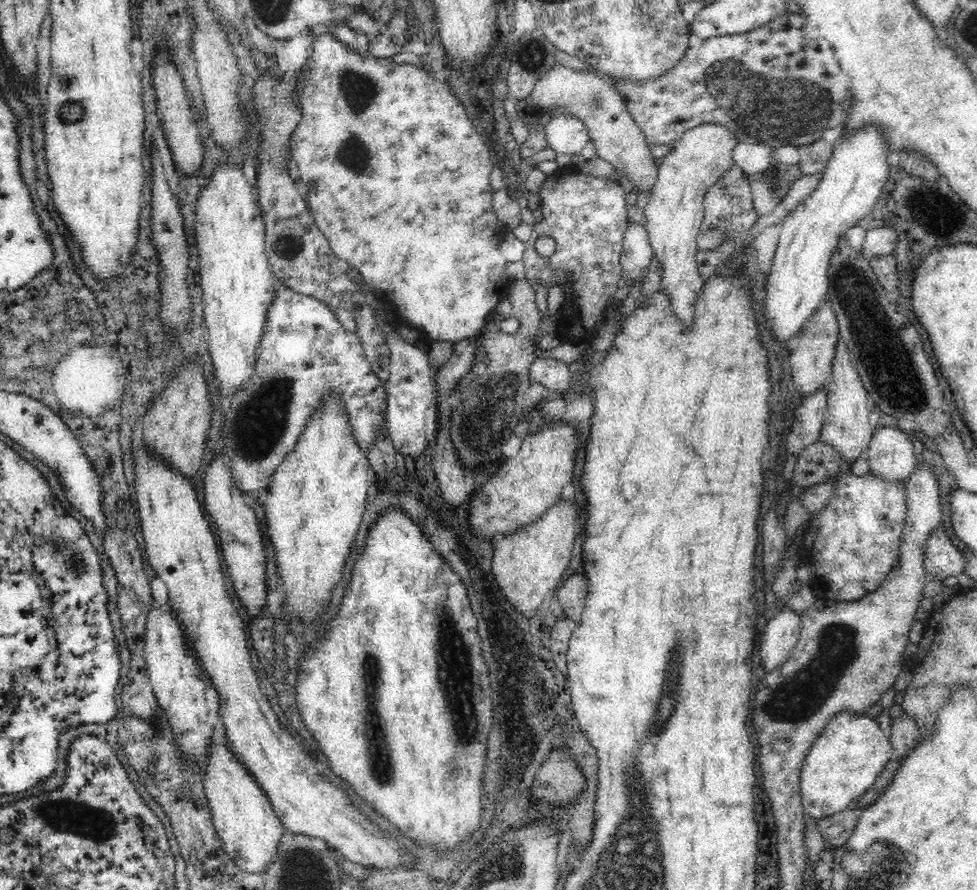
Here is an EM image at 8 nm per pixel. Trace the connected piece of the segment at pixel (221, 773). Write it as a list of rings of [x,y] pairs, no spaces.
[[[224,742],[210,746],[203,782],[212,822],[216,824],[222,838],[220,842],[226,844],[226,850],[232,854],[236,865],[244,871],[261,871],[271,863],[270,860],[277,850],[282,823],[264,789],[256,781],[256,776],[244,767],[244,763],[240,763],[231,746]]]

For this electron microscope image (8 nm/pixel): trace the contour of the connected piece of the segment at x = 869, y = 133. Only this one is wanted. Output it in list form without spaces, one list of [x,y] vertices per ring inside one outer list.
[[[864,128],[852,135],[841,135],[819,188],[782,220],[764,300],[764,318],[776,342],[786,344],[794,338],[815,308],[826,300],[830,256],[840,239],[849,238],[848,229],[872,210],[890,176],[889,170],[888,143],[880,129]]]

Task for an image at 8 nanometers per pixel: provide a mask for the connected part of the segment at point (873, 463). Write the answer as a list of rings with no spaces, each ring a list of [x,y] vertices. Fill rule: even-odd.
[[[878,426],[871,436],[865,457],[870,472],[884,480],[907,483],[915,465],[914,447],[902,430],[890,426]]]

